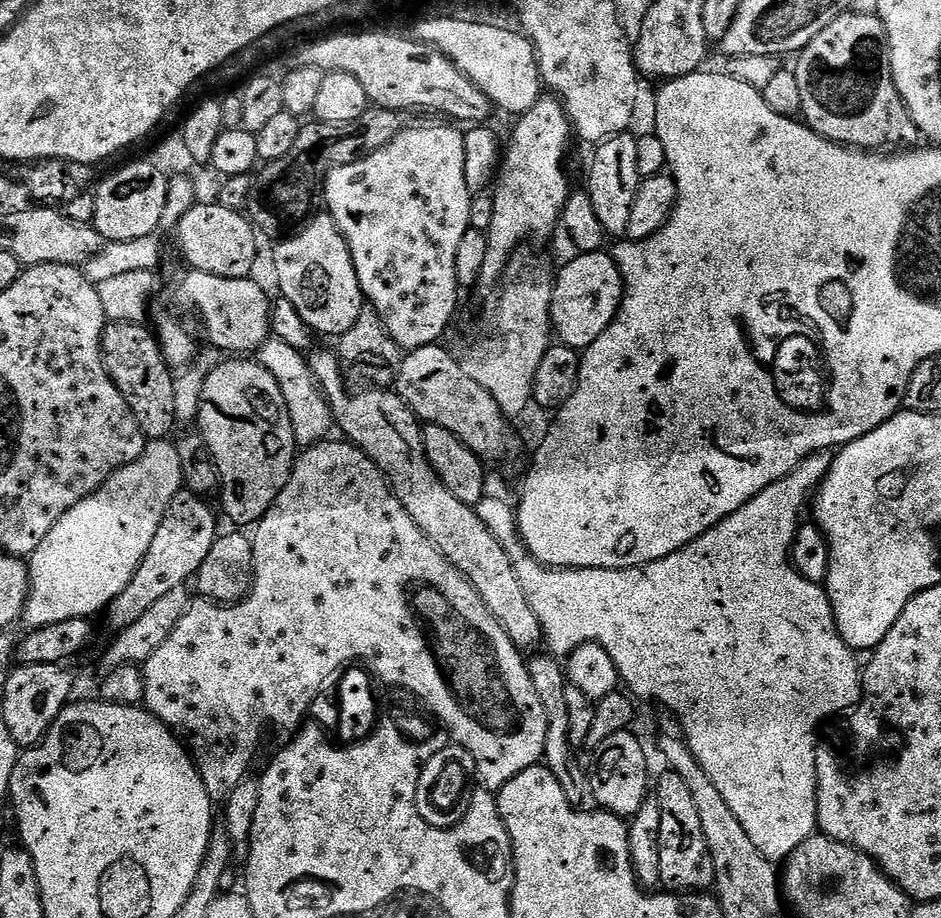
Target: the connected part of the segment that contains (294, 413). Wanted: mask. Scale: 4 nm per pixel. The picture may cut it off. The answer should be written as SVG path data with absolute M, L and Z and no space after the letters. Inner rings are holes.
M269 338L260 347L258 363L266 370L270 370L270 374L274 374L278 386L282 386L282 394L286 398L286 406L290 410L297 445L311 446L329 439L334 432L332 411L324 393L316 385L316 379L312 376L305 353L294 350L294 346L286 346L286 342Z

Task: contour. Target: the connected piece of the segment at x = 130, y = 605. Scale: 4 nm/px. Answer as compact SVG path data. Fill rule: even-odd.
M187 490L174 494L162 518L162 526L158 526L158 534L154 534L154 542L150 542L150 550L146 550L146 558L142 558L130 586L126 586L126 590L122 590L122 594L118 594L118 598L114 598L106 609L112 630L138 622L138 618L142 618L154 602L170 590L187 585L195 577L218 535L216 516L208 504L211 503L205 497L195 496Z

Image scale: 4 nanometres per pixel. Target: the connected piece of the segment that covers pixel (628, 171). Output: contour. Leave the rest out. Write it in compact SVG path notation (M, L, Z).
M631 131L620 132L616 136L595 145L592 165L588 168L588 188L586 195L598 214L598 222L609 237L623 237L630 226L630 210L634 210L634 198L640 189L641 175L638 170L638 139Z

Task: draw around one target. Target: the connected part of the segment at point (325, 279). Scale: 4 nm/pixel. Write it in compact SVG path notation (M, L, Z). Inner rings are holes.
M327 214L313 215L299 232L279 241L275 247L272 264L276 267L276 280L280 283L279 295L294 302L294 310L302 314L302 322L306 322L306 326L310 326L313 333L320 335L321 332L322 335L333 338L344 336L346 330L350 330L350 326L358 322L358 314L362 314L366 301L362 286L358 282L358 274L354 270L354 258L334 218Z

